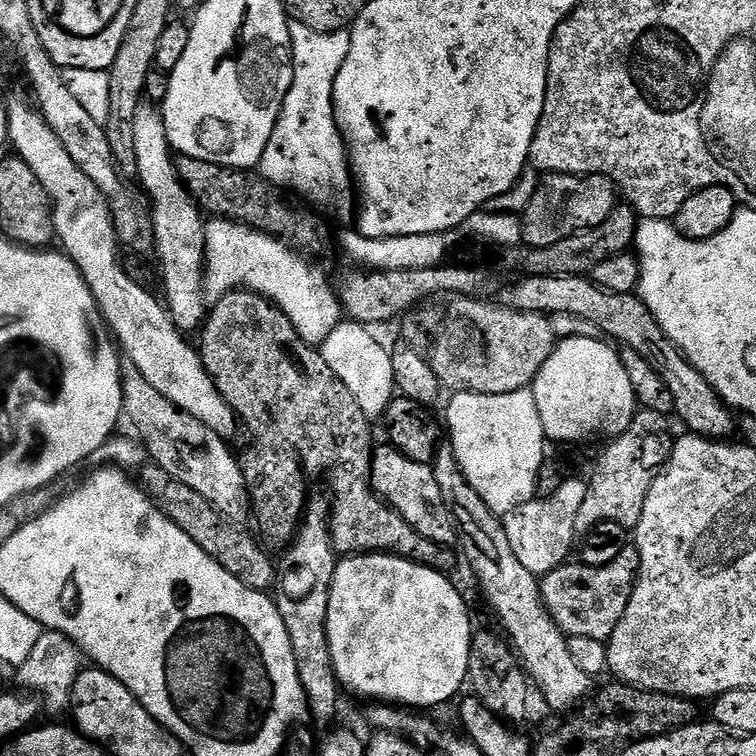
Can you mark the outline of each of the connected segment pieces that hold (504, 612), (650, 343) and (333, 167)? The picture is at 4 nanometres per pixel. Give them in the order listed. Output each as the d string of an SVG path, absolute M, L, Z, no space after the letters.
M437 447L436 458L431 465L434 479L438 481L438 490L442 490L442 502L446 502L446 510L455 526L458 548L461 548L462 554L480 584L487 602L496 612L506 632L504 634L513 646L525 675L531 680L535 689L537 686L545 702L554 709L554 712L569 711L589 695L590 687L588 688L588 686L592 683L592 678L587 672L579 669L574 660L570 658L567 637L550 618L549 612L541 602L539 579L515 557L514 550L511 549L510 542L507 541L506 530L501 517L489 510L489 507L482 502L482 498L479 498L477 491L466 482L457 456L452 453L451 447Z
M558 274L557 276L524 276L517 284L502 289L498 300L504 307L513 308L519 312L538 312L541 316L549 318L556 315L572 315L574 318L585 319L586 322L596 326L609 341L642 354L642 358L646 358L646 362L650 362L650 366L654 366L654 374L658 374L658 378L662 378L662 382L666 382L666 390L670 390L670 398L674 398L675 415L680 415L680 420L688 427L685 429L689 433L707 436L714 440L724 440L731 437L728 436L731 432L737 431L737 421L735 419L732 421L733 409L720 399L719 394L710 386L710 382L706 382L704 375L688 361L688 357L664 333L662 326L658 326L654 314L650 314L650 310L639 295L630 292L607 292L606 289L599 288L588 276Z
M292 22L290 38L294 78L286 94L286 102L282 106L278 122L274 126L274 134L270 134L270 142L266 142L266 150L260 159L258 172L275 188L285 193L297 192L314 207L325 208L330 215L337 216L340 220L351 221L354 216L354 181L348 166L348 153L344 147L344 140L340 136L340 127L336 125L336 110L332 107L332 91L338 78L338 70L342 70L342 62L346 62L346 54L350 54L350 35L344 30L339 32L310 30L310 26Z

